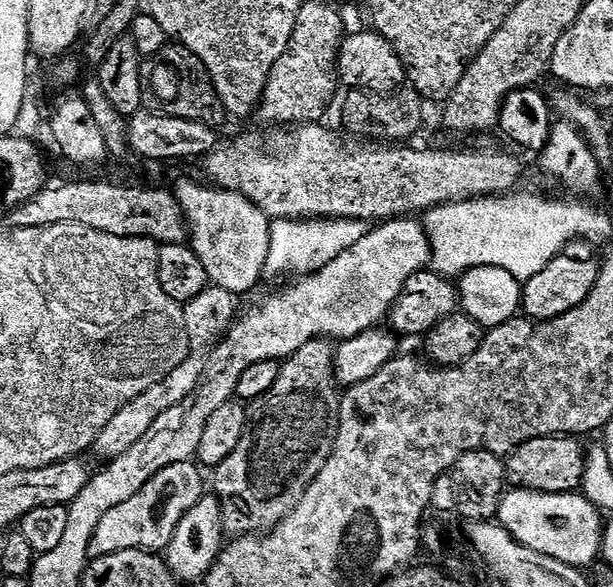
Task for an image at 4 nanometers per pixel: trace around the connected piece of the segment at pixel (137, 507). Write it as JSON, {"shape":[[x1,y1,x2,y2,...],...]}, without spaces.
{"shape":[[194,461,184,463,172,463,172,467,164,467,132,499,120,503,120,507,112,507,104,519,100,519,100,527,92,535,90,544,91,558,112,555,116,551,128,551,129,549,148,549,151,551,165,550,169,545,180,519,200,503,204,495,202,489,202,473]]}

